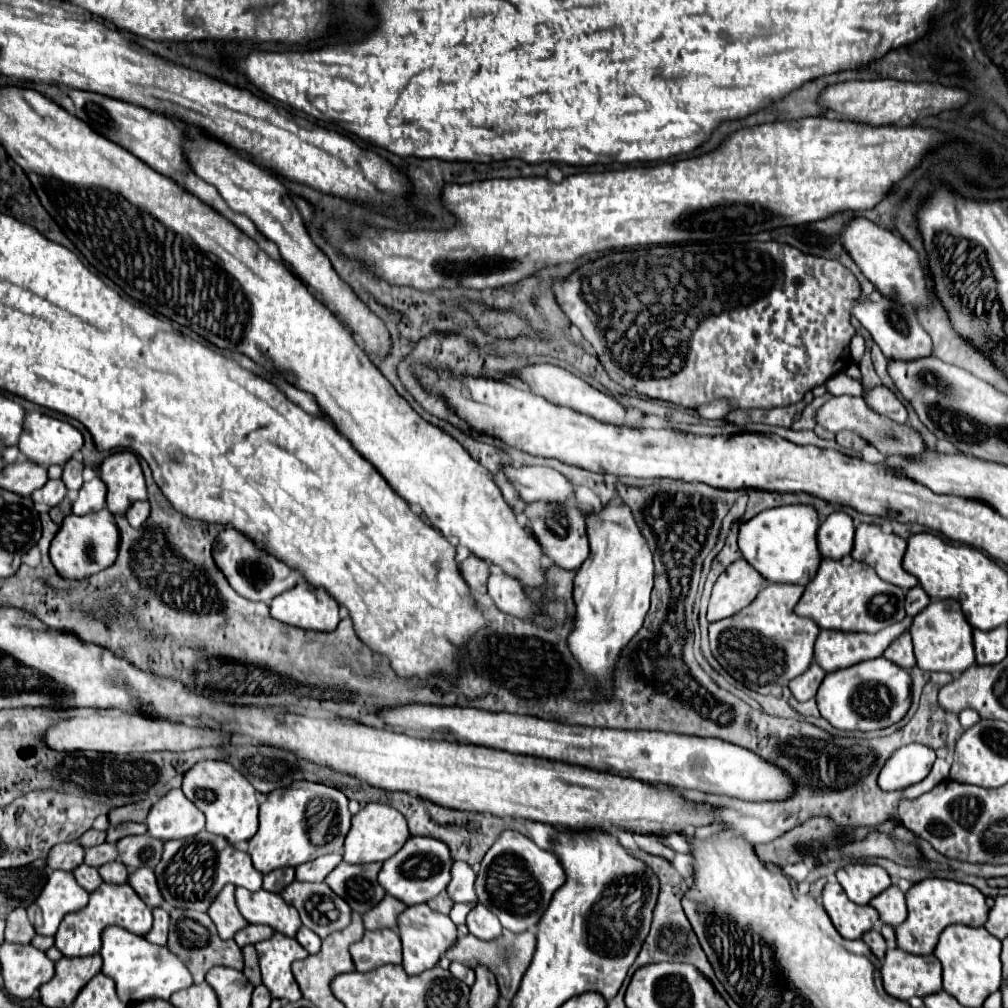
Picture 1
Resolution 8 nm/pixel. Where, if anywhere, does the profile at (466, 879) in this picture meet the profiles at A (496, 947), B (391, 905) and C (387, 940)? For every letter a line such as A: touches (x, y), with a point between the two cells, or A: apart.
A: apart
B: apart
C: apart

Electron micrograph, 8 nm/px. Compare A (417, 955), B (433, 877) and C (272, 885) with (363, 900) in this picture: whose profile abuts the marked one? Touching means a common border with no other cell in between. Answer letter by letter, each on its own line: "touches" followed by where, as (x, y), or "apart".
A: apart
B: touches (379, 881)
C: apart

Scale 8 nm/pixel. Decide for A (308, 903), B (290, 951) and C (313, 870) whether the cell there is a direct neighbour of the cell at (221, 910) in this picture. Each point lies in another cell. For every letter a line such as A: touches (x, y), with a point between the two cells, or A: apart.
A: apart
B: apart
C: apart

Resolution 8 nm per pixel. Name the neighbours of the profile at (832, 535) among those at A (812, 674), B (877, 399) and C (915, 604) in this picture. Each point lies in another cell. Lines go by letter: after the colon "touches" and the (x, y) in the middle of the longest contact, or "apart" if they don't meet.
A: apart
B: apart
C: apart

